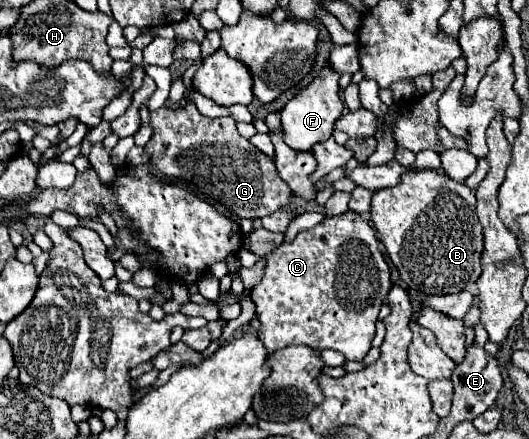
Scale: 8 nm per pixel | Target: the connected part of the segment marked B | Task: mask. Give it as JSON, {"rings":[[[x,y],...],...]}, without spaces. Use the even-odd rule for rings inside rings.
{"rings":[[[409,168],[395,188],[373,192],[369,214],[391,262],[411,290],[453,294],[479,278],[483,234],[475,214],[475,194],[465,184],[433,168]]]}

